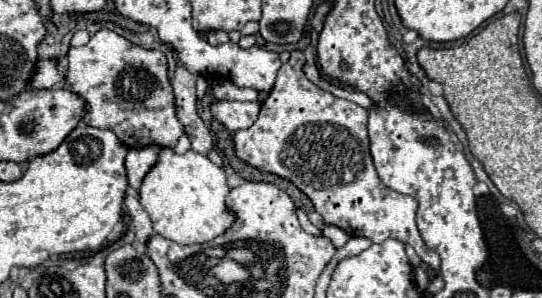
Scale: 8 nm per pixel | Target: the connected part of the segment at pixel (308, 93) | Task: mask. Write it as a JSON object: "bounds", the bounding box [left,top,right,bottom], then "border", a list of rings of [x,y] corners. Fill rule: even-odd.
{"bounds":[232,51,441,271],"border":[[[292,51],[290,61],[284,63],[282,69],[278,71],[276,83],[274,83],[270,95],[266,97],[266,101],[262,103],[260,115],[254,121],[254,125],[248,129],[236,131],[232,135],[234,153],[238,159],[246,161],[248,165],[252,165],[260,171],[266,171],[266,173],[274,173],[274,175],[284,177],[290,183],[294,183],[300,191],[304,191],[310,197],[316,211],[324,217],[324,223],[336,225],[352,237],[354,235],[368,237],[372,243],[382,243],[388,237],[398,239],[402,243],[410,243],[416,249],[416,253],[420,255],[420,259],[426,265],[430,265],[434,271],[438,271],[441,264],[440,257],[424,245],[424,241],[418,233],[416,221],[414,221],[414,215],[418,209],[416,199],[410,195],[392,191],[378,179],[378,173],[376,173],[372,157],[370,157],[366,121],[368,121],[366,109],[362,109],[360,105],[356,105],[352,101],[338,99],[332,93],[328,93],[328,91],[316,87],[312,81],[308,81],[308,77],[304,75],[304,53]]]}

